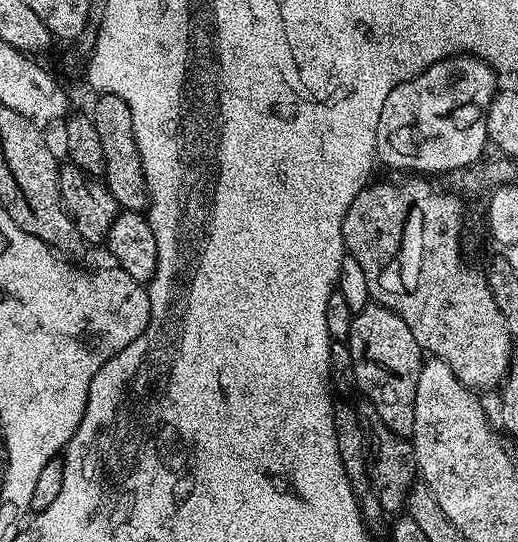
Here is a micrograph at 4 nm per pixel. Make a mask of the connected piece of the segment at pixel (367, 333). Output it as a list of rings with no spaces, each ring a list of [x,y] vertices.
[[[370,302],[353,316],[347,340],[353,362],[355,387],[365,394],[377,414],[376,422],[397,437],[412,436],[415,425],[415,389],[419,381],[423,352],[411,329],[391,309]]]

